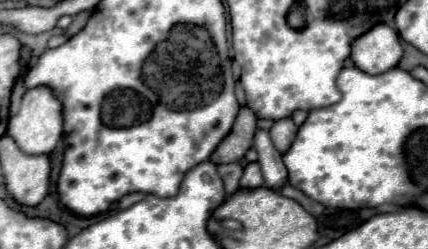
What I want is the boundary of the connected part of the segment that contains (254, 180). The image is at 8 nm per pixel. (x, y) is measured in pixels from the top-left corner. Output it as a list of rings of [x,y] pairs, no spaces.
[[[249,162],[245,166],[239,186],[241,188],[259,188],[259,186],[263,186],[263,174],[261,174],[261,168],[259,168],[259,162]]]

